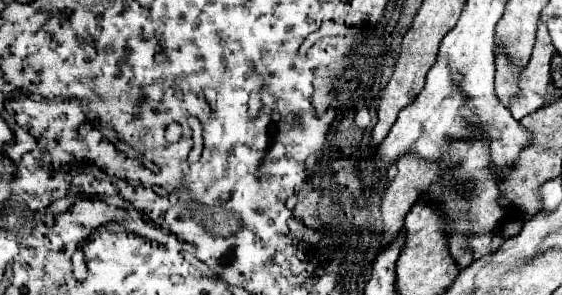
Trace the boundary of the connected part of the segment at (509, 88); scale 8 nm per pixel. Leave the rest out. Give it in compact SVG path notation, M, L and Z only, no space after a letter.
M502 53L496 55L496 95L508 107L512 95L518 91L518 77L522 69L516 69Z

